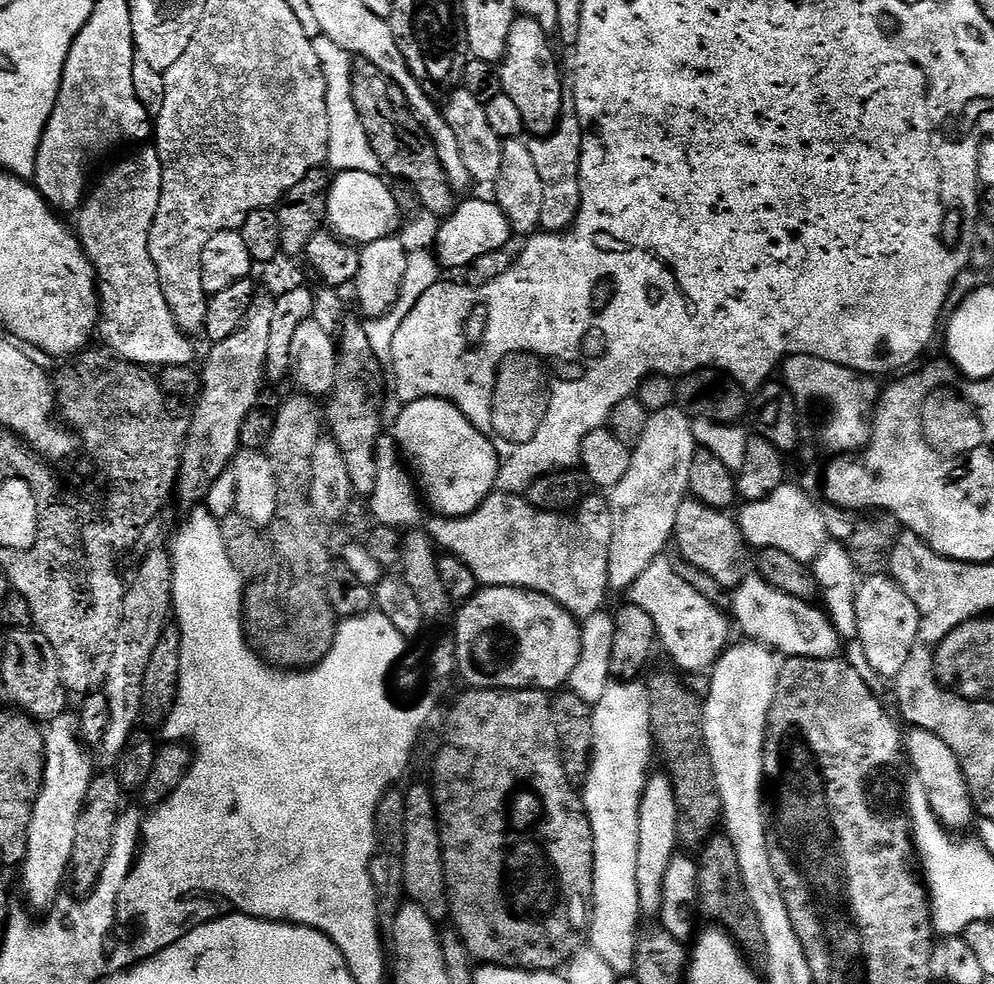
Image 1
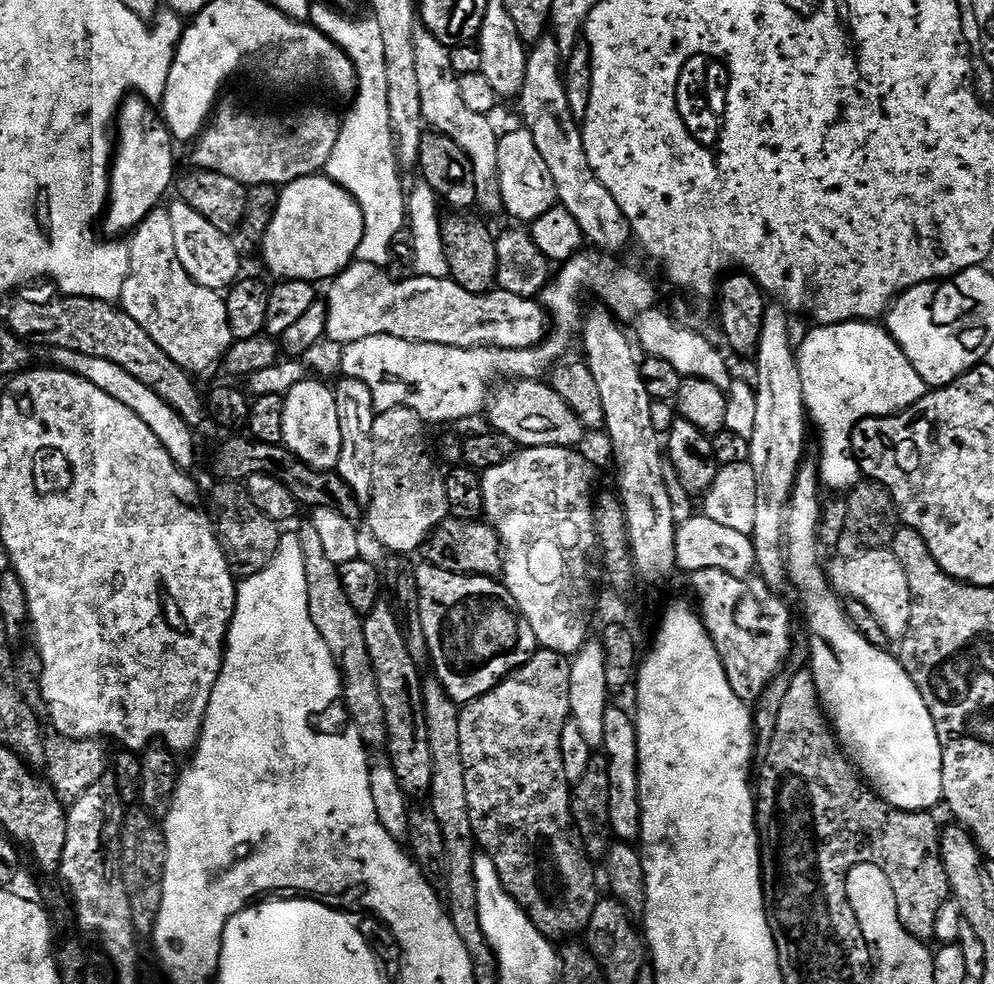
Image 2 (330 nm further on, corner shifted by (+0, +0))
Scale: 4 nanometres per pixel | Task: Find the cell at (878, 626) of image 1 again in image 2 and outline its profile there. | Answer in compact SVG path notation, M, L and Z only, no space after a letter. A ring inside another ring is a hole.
M891 547L866 550L857 556L847 557L843 563L847 595L870 609L870 614L874 614L890 642L903 640L906 630L910 630L912 595L910 582L906 582L906 570L902 570L902 562L894 558Z

